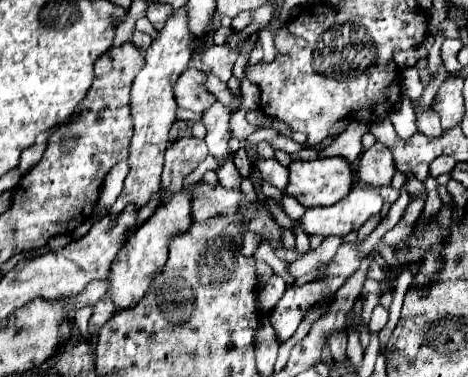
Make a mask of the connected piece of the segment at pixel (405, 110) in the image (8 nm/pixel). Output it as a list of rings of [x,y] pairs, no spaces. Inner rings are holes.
[[[403,95],[388,114],[397,134],[408,140],[416,131],[416,117],[410,98]]]

